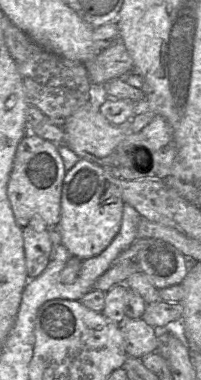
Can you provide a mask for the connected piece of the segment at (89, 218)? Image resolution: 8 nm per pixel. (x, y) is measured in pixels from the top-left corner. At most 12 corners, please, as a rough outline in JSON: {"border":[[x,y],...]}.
{"border":[[81,158],[66,172],[59,228],[80,260],[119,232],[124,201],[110,170]]}

